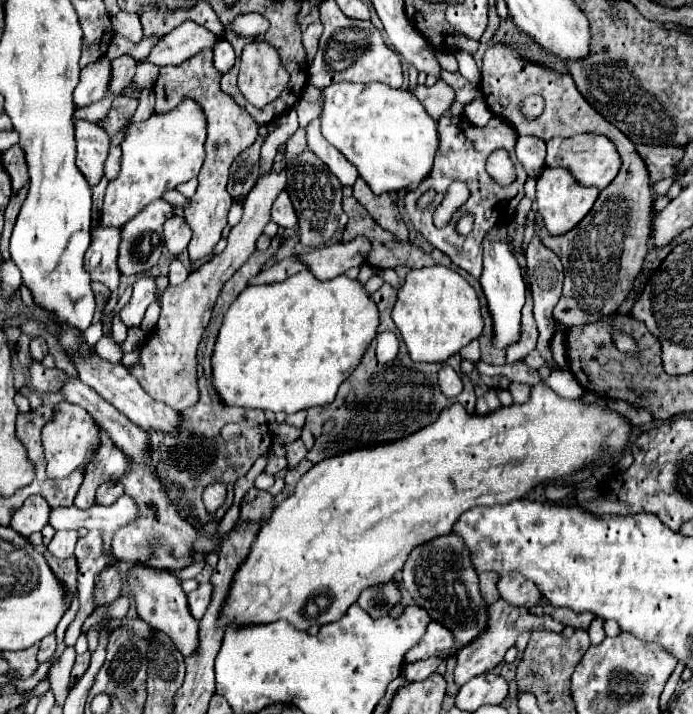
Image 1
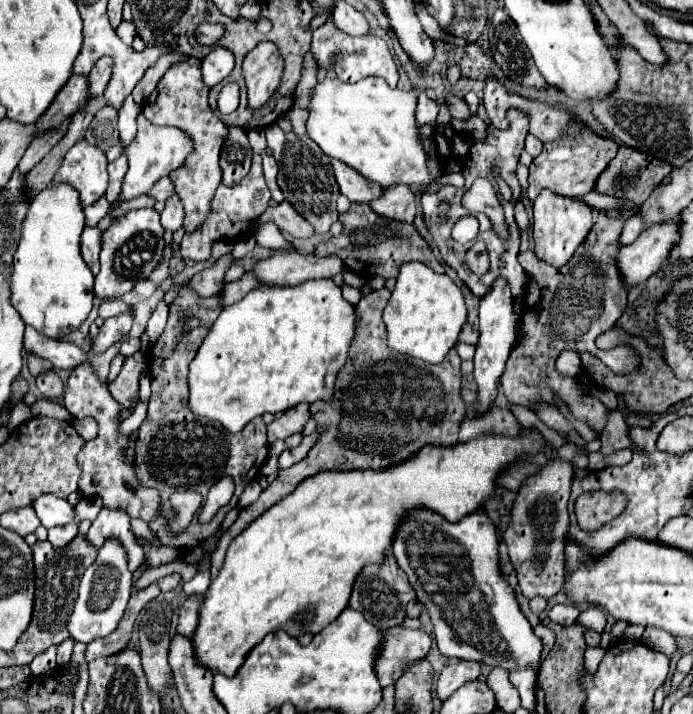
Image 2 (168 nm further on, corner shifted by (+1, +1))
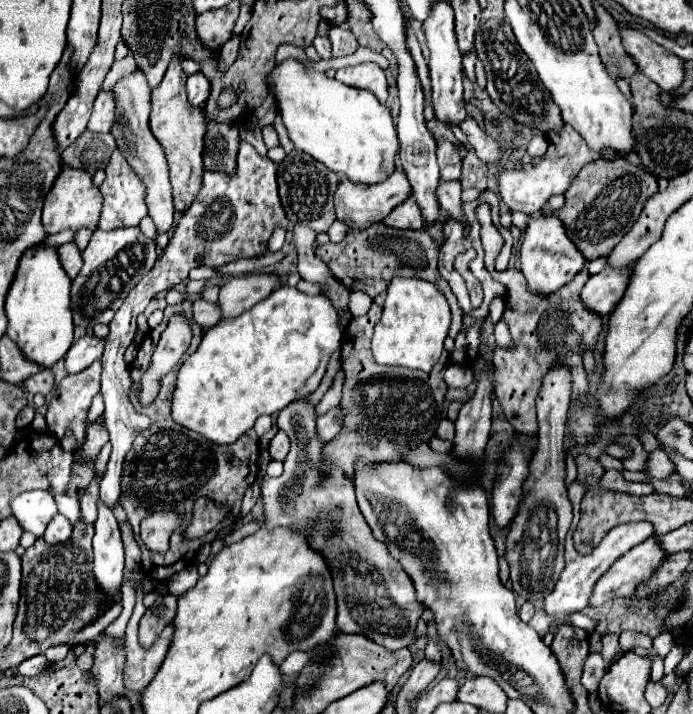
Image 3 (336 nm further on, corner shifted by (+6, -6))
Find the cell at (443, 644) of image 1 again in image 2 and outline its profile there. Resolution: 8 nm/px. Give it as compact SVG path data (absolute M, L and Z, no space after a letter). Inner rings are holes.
M402 626L384 630L384 640L374 660L374 672L380 684L396 684L402 676L402 666L412 660L426 658L430 644L432 640L424 630L408 630Z

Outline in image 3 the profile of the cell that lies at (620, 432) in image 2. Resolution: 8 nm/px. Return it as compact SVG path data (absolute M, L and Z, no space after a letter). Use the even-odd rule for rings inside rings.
M659 449L653 451L653 453L649 453L647 465L645 465L645 475L655 477L655 479L667 479L673 473L677 473L677 469L675 469L673 461L667 457L667 453L663 453Z

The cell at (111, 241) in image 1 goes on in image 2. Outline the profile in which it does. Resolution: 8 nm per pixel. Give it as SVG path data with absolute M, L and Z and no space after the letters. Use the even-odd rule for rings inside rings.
M84 228L80 236L80 252L88 268L96 274L100 270L98 254L100 254L100 230L98 228Z

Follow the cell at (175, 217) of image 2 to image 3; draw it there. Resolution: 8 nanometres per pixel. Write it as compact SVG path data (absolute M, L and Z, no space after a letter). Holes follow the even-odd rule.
M137 69L135 73L123 77L115 85L115 97L117 97L117 121L111 129L115 135L115 141L119 143L119 149L123 151L125 159L131 163L139 179L147 187L147 207L149 207L149 217L157 225L157 233L169 233L173 227L173 197L171 197L171 183L169 183L169 167L163 155L161 145L149 131L149 93L151 87L147 85L143 73Z

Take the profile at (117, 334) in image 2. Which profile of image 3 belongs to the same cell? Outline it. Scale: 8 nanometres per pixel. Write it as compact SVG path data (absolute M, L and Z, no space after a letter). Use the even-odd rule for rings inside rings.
M85 335L79 341L75 341L65 357L65 369L67 373L77 373L87 369L93 361L101 359L103 355L103 343L105 339L99 339L95 335Z

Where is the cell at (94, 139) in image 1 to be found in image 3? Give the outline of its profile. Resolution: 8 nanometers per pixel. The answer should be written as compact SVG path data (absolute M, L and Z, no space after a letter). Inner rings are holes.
M65 163L61 165L61 173L57 175L57 181L53 183L51 191L45 197L43 205L43 227L49 235L55 235L63 229L97 229L99 213L101 213L101 191L93 183L93 175L87 175L87 171L73 171L73 167L67 167Z

